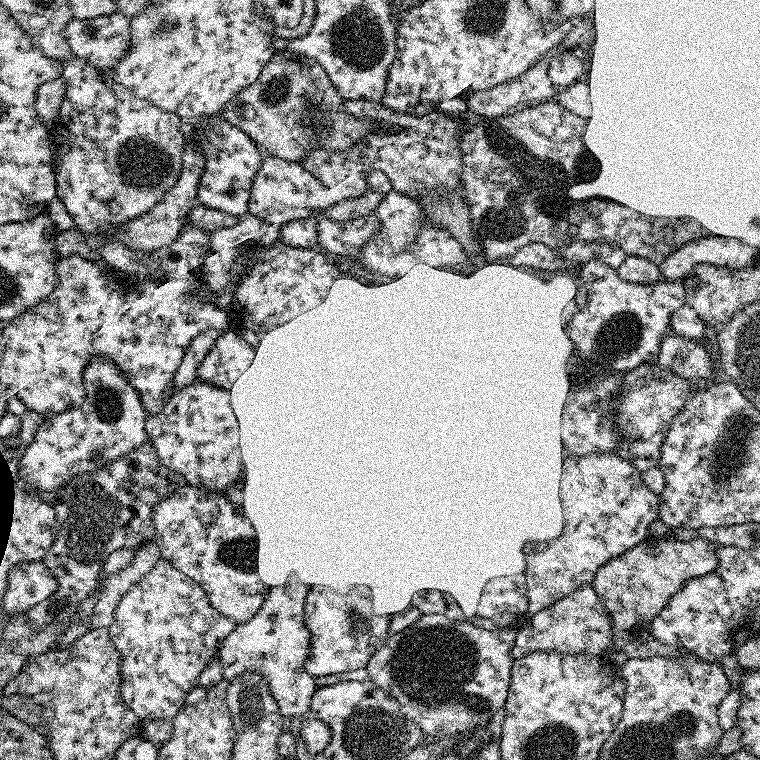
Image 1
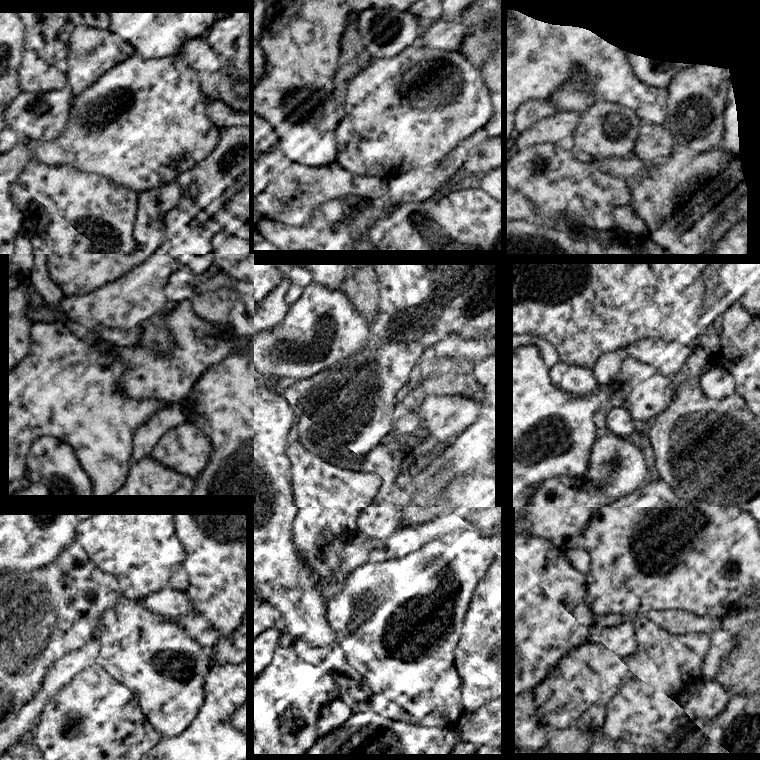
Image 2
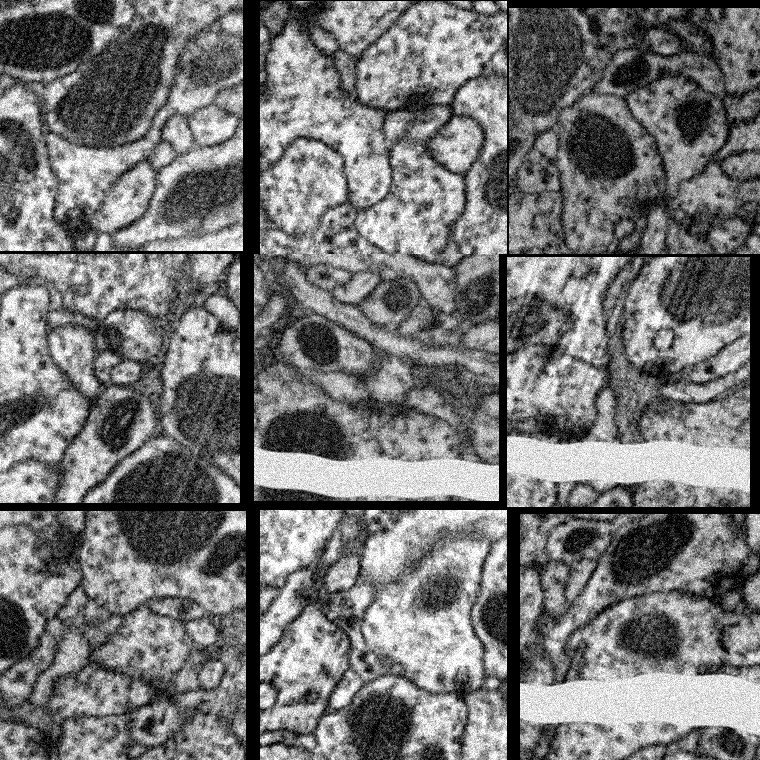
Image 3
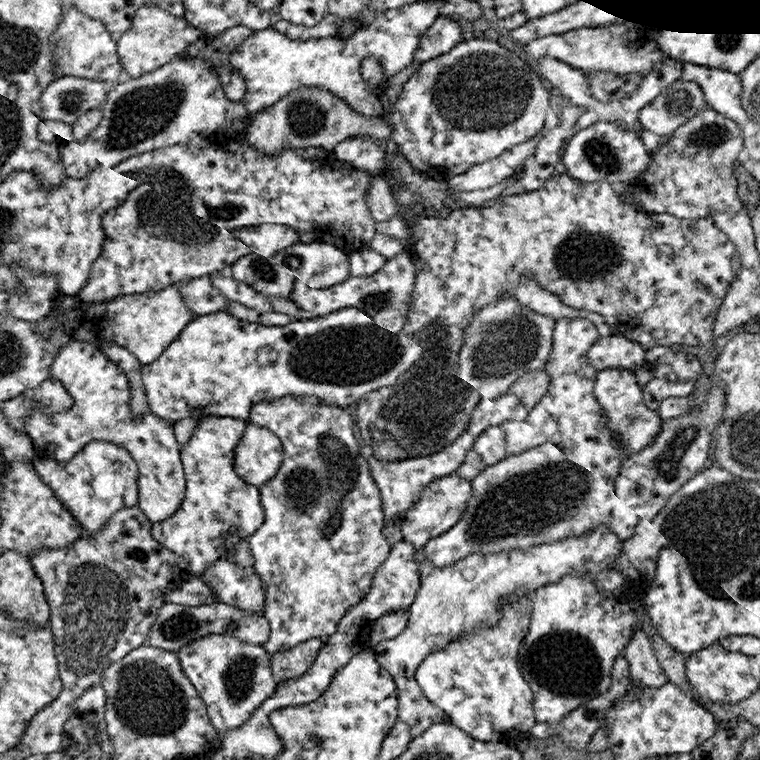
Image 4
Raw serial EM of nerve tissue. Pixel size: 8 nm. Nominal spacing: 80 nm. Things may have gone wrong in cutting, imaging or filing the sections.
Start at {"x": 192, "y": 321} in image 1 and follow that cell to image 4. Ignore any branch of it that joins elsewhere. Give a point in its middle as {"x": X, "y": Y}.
{"x": 101, "y": 411}

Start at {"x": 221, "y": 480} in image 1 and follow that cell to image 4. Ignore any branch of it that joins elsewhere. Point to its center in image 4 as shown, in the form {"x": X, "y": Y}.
{"x": 220, "y": 510}

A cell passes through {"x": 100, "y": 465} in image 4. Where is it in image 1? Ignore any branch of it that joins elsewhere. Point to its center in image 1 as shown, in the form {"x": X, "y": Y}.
{"x": 111, "y": 423}

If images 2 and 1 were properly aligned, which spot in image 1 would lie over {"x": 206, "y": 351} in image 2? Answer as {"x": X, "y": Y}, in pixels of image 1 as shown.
{"x": 255, "y": 263}

